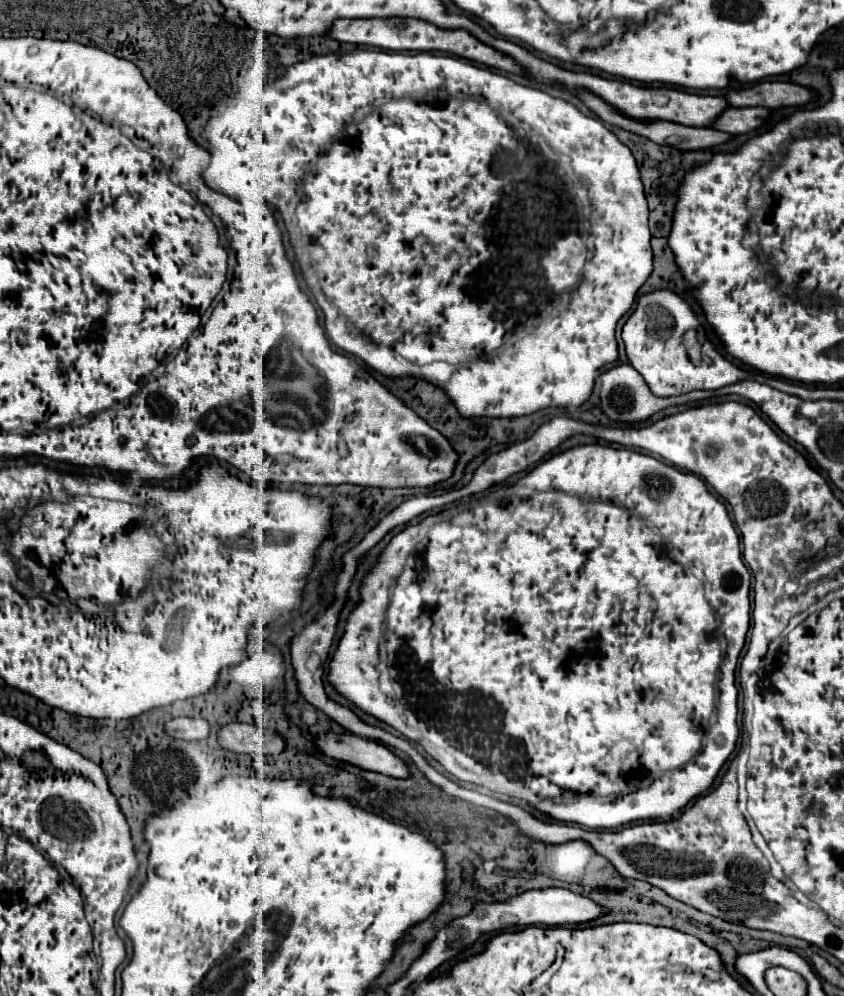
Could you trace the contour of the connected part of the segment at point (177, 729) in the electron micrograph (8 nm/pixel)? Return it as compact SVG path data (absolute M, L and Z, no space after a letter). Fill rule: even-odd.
M170 718L164 730L172 738L180 740L202 740L210 734L210 724L204 718Z

